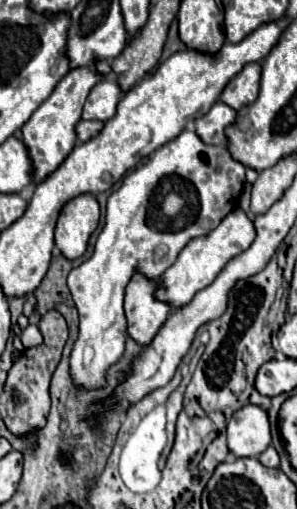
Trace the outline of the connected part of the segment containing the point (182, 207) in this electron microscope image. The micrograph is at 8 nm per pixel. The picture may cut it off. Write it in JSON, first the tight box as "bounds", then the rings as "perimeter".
{"bounds":[69,129,243,389],"perimeter":[[[183,129],[179,137],[159,147],[149,161],[125,175],[121,187],[107,199],[105,225],[93,255],[69,273],[69,291],[79,311],[79,337],[69,359],[71,381],[77,389],[103,389],[107,369],[125,353],[127,319],[123,301],[131,277],[141,273],[149,281],[157,281],[193,237],[211,233],[235,209],[243,183],[243,165],[223,157],[223,147],[203,145],[197,133],[189,129]]]}

